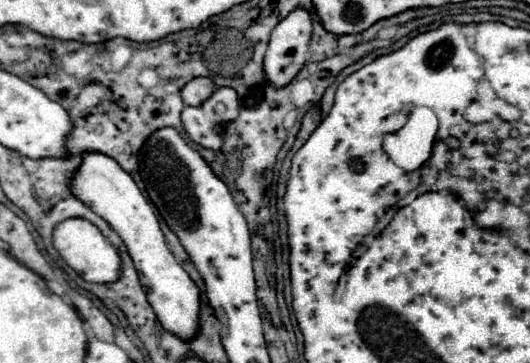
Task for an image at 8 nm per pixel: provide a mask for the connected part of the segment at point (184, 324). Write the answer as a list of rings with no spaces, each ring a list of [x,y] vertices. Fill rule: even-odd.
[[[86,151],[82,153],[78,169],[70,177],[70,185],[72,193],[76,193],[76,197],[84,205],[98,213],[124,241],[128,255],[132,257],[134,267],[140,275],[140,283],[142,287],[146,287],[144,291],[148,295],[148,303],[152,305],[162,327],[182,339],[192,339],[198,331],[200,291],[170,253],[158,219],[134,179],[112,157],[98,151]]]

